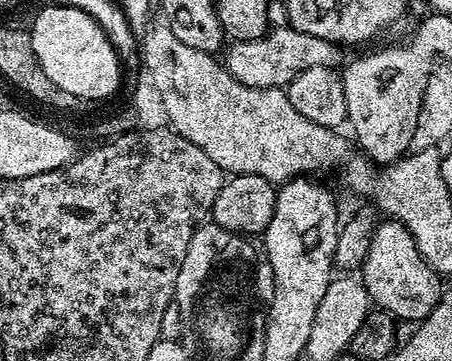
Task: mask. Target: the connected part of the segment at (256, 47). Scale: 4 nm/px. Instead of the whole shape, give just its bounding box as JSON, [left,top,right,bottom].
[223,26,345,89]

